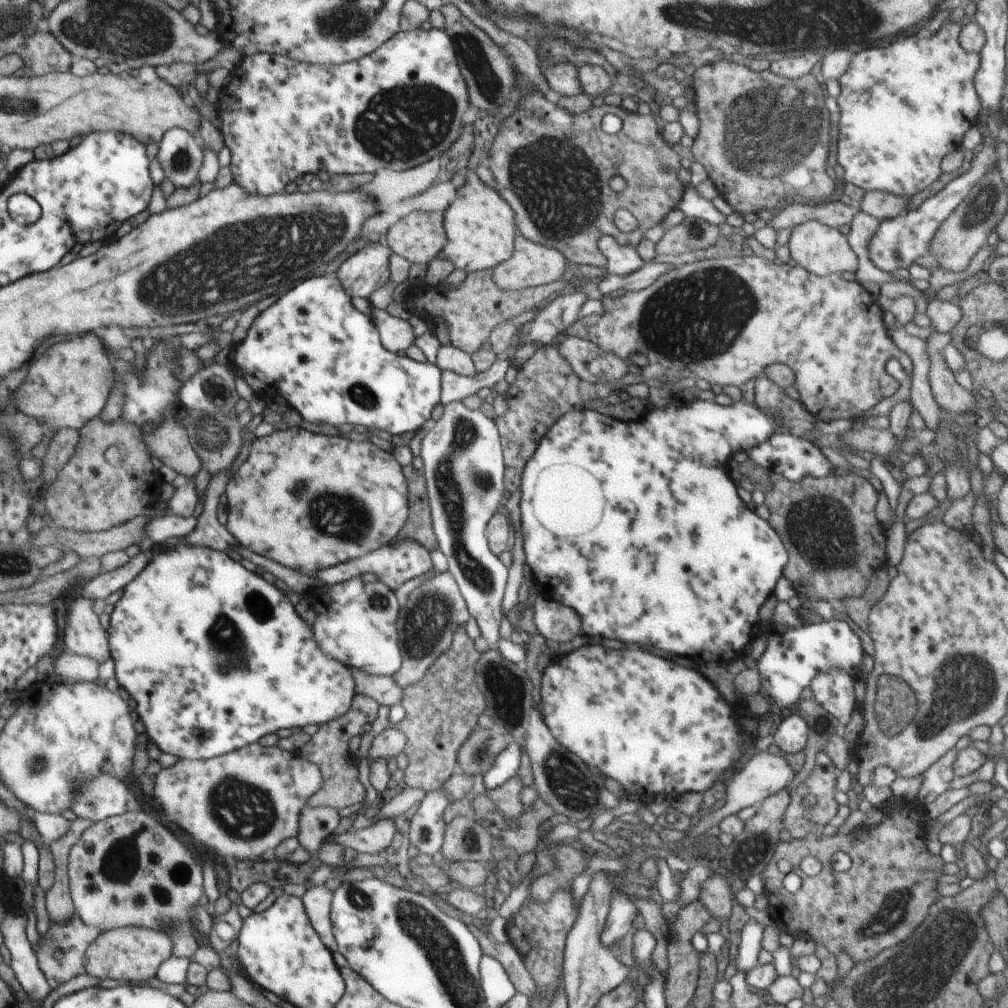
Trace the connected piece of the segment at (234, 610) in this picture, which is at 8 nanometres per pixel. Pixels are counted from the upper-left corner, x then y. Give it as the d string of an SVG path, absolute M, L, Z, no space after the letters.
M158 544L154 548L155 554L149 562L149 565L144 568L140 574L137 574L126 586L123 593L123 597L116 603L113 612L106 618L106 625L108 626L108 632L111 633L111 657L115 664L115 679L118 684L129 694L129 698L135 703L135 711L137 718L141 720L144 733L147 734L150 742L156 744L161 752L166 752L178 756L179 759L188 760L208 760L212 757L228 754L229 752L244 748L246 745L256 743L262 736L266 734L274 734L278 730L284 730L284 728L300 728L307 724L324 724L329 723L331 720L340 718L343 714L348 712L352 699L354 698L355 682L351 676L351 670L348 666L343 665L341 662L334 660L331 656L328 656L322 647L317 643L315 639L315 632L311 626L309 626L294 608L295 606L290 603L290 600L280 589L274 585L274 583L267 582L262 577L262 574L254 571L248 571L241 563L232 560L228 557L225 551L212 550L206 547L189 547L188 545L173 545L172 547L164 547L163 544Z

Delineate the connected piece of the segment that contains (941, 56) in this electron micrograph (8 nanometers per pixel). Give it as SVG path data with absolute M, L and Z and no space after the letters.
M963 21L944 22L936 34L926 36L925 39L916 36L900 36L894 42L890 42L884 48L866 48L858 52L854 58L851 58L848 68L842 76L837 78L841 91L837 96L837 103L840 109L839 118L839 138L838 138L838 163L844 168L843 178L846 182L852 182L860 186L865 191L888 191L897 195L912 197L914 194L928 188L940 175L940 162L952 150L961 146L964 134L967 130L976 125L979 114L983 109L980 97L975 89L974 79L978 72L981 56L979 53L966 52L959 43L959 32L961 31Z

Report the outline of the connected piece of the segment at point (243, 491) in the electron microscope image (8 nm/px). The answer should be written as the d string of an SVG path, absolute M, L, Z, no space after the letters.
M288 427L252 443L248 458L225 488L226 530L252 552L307 574L364 556L392 542L406 524L411 491L392 451L377 441L354 441L326 429Z

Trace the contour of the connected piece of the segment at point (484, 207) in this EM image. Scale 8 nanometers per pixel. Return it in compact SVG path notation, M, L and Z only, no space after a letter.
M466 168L465 182L457 188L456 198L443 212L444 228L447 244L441 250L456 268L464 269L467 274L482 269L494 269L497 264L508 260L515 249L515 238L518 230L515 223L515 214L512 207L499 195L496 190L485 185L476 172Z

